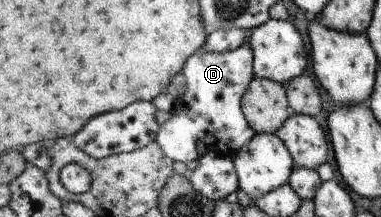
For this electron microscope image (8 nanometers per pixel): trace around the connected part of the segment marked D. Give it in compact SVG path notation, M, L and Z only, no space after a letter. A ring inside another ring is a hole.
M244 42L237 49L227 51L227 53L209 53L201 49L186 61L186 65L181 71L185 76L186 91L175 104L171 117L159 128L156 140L166 152L167 157L170 157L173 162L191 163L191 161L200 157L199 151L197 151L199 141L204 141L209 151L234 155L239 149L243 148L243 145L254 139L257 133L248 125L243 111L241 111L243 93L247 91L249 83L255 77L253 61L254 50L251 49L249 43Z

